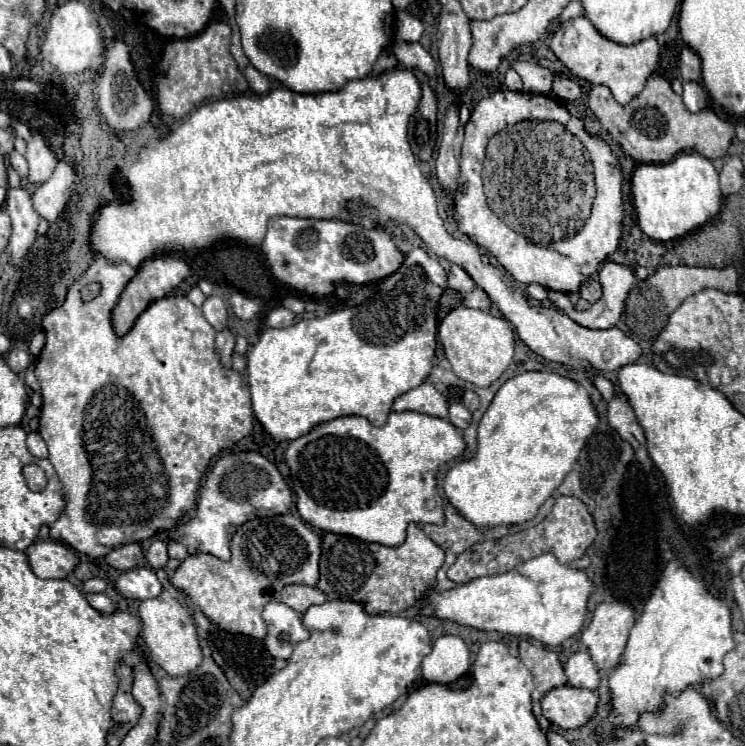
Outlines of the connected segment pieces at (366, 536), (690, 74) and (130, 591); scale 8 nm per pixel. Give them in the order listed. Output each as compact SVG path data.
M390 412L388 422L384 426L380 426L380 428L372 426L362 416L344 416L344 418L336 418L332 422L320 424L312 432L308 432L302 438L292 440L288 444L286 464L290 466L290 472L292 472L292 486L294 486L294 492L296 492L298 514L308 524L312 524L316 528L322 528L322 530L328 530L328 532L334 532L334 534L348 534L348 536L354 536L354 538L360 538L360 540L366 540L366 542L378 542L378 544L384 544L384 546L398 546L400 542L404 542L404 538L406 538L406 526L410 522L432 524L432 522L440 522L440 518L444 518L444 512L442 512L442 504L444 502L442 502L440 494L436 492L436 470L438 470L440 464L450 462L450 460L462 456L464 450L466 450L466 442L462 438L460 430L456 430L448 420L434 418L434 416L420 414L420 412Z
M684 46L682 54L680 54L680 74L682 74L684 82L690 82L690 80L700 82L700 70L702 70L702 66L700 66L698 54L692 48Z
M152 568L126 570L116 578L114 586L124 598L132 598L132 600L156 598L162 592L162 584Z

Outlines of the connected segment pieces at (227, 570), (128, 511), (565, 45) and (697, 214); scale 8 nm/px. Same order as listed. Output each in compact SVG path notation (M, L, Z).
M282 514L282 516L272 516L272 518L256 518L246 524L242 524L236 534L230 540L230 550L232 558L228 562L218 560L212 554L192 554L174 572L174 580L170 582L186 592L190 600L208 616L210 622L220 626L226 632L232 634L244 634L252 638L264 638L266 636L266 626L264 620L260 618L264 606L268 602L276 602L278 594L284 586L288 584L308 584L314 586L318 582L318 562L320 562L320 538L306 526L306 522L294 514Z
M102 258L94 260L90 264L90 268L82 274L80 280L74 282L72 290L68 290L66 300L60 308L52 310L50 314L44 316L42 326L46 332L46 346L40 354L40 362L36 364L36 378L42 386L42 412L40 412L40 436L44 438L46 446L48 446L48 460L52 462L54 470L58 472L58 478L64 486L64 496L66 496L66 510L64 514L50 526L50 538L52 540L62 540L64 544L72 546L76 552L92 556L92 558L102 558L106 556L110 550L122 546L124 542L144 542L150 540L154 534L164 532L164 530L172 530L178 520L196 504L196 492L198 492L198 484L204 478L208 464L212 460L212 456L216 456L220 450L230 448L232 444L240 442L242 438L246 438L252 432L252 422L254 422L254 412L252 408L248 408L250 404L250 392L248 392L248 384L246 384L246 376L238 374L232 368L224 368L220 362L220 356L214 348L214 338L216 338L216 330L208 324L208 320L202 316L200 308L194 306L186 296L166 296L160 298L156 302L152 302L134 322L134 326L130 328L128 334L124 336L116 336L114 328L112 328L112 308L116 306L122 290L126 288L128 280L134 276L134 268L126 262L122 264L108 264Z
M584 16L560 24L560 28L552 36L552 50L566 64L566 68L572 70L572 74L576 74L582 80L588 80L592 84L602 84L602 86L610 88L610 92L618 104L628 104L636 94L640 94L648 76L658 66L656 38L646 38L638 44L622 46L622 44L616 44L616 42L604 38Z
M678 154L668 164L640 164L632 176L632 194L642 232L656 240L668 242L706 224L720 212L722 192L718 172L712 162L700 154Z

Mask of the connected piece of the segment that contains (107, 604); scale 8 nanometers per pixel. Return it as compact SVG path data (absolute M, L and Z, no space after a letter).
M86 594L86 600L88 600L88 604L92 606L92 608L96 608L98 612L102 612L102 614L112 614L114 612L114 604L112 604L112 600L106 596L106 594Z

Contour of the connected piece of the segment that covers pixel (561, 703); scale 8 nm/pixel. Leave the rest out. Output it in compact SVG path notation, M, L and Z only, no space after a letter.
M560 686L550 690L542 698L542 714L558 728L580 728L594 714L598 706L598 694L584 688Z

